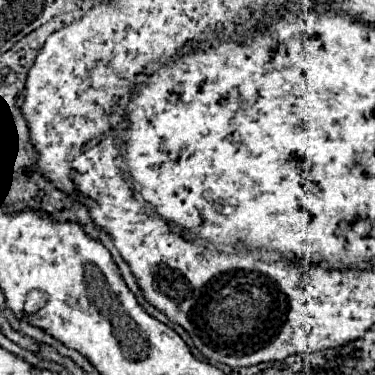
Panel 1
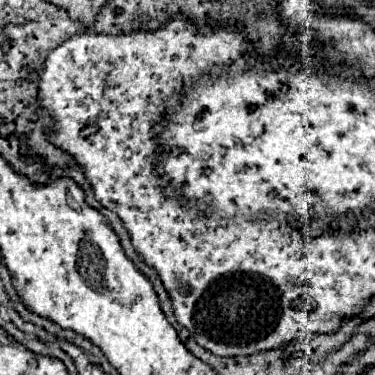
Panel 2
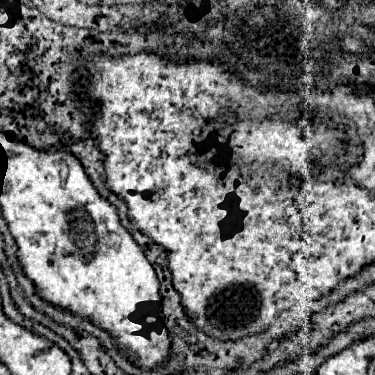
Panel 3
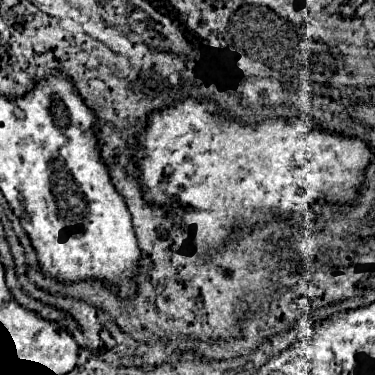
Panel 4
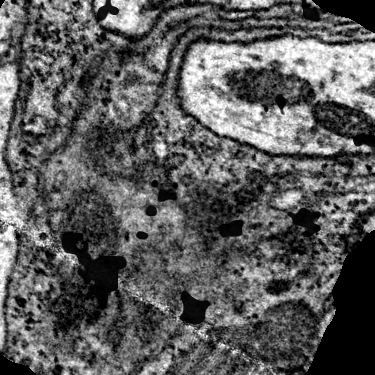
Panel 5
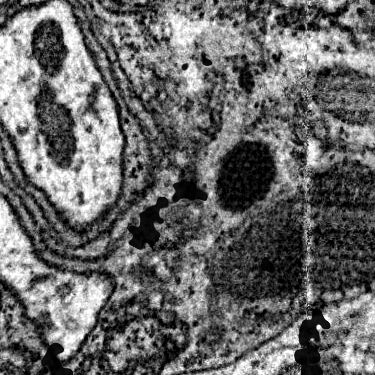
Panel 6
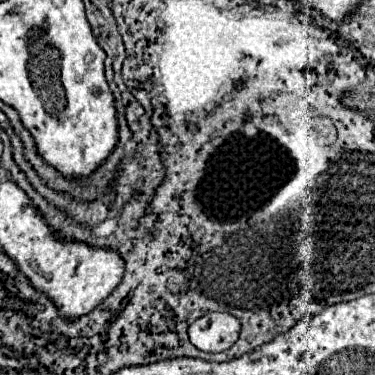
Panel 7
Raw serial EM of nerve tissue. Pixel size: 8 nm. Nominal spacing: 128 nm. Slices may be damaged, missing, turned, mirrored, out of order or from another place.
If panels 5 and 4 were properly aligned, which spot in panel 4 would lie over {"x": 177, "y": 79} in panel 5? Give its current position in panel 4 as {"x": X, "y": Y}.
{"x": 98, "y": 249}

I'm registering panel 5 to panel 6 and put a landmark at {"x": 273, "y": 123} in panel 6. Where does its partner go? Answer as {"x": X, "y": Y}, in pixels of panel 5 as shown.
{"x": 202, "y": 294}

